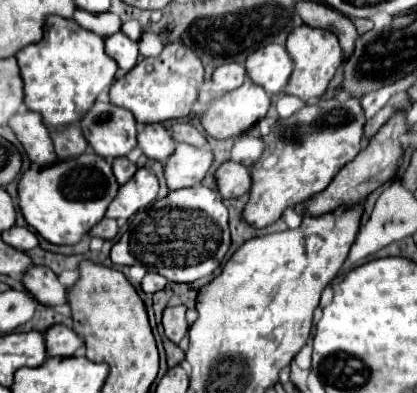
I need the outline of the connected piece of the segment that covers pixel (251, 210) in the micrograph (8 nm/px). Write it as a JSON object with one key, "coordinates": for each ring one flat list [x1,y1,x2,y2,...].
{"coordinates":[[318,99,318,103,304,105,288,119,276,121,270,133,262,137,266,143,262,157,250,167,252,189,244,205,244,221,254,229,264,229,278,221,286,207,324,191,336,173,360,153,364,123,366,117,356,99]]}

